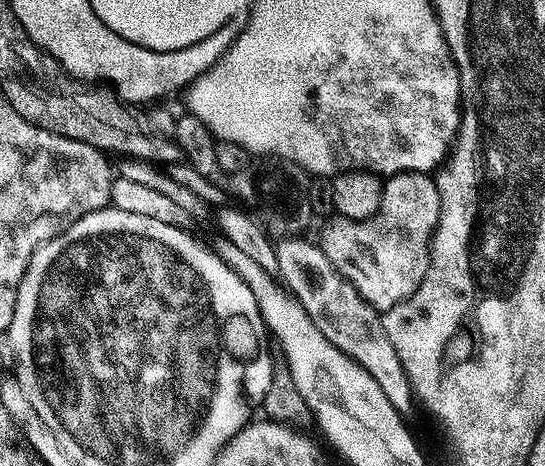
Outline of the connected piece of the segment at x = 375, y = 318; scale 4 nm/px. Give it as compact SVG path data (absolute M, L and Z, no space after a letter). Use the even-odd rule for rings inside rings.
M286 238L276 245L277 261L280 268L277 274L280 281L303 306L316 329L341 353L347 354L375 378L375 382L382 387L383 394L395 406L397 412L408 413L407 410L410 408L411 402L413 403L412 384L406 378L406 372L399 362L395 348L391 345L391 340L387 338L386 328L381 320L382 315L376 308L371 307L342 275L338 274L338 271L331 265L330 259L323 254L318 243L314 241L311 243L305 239L307 238Z

